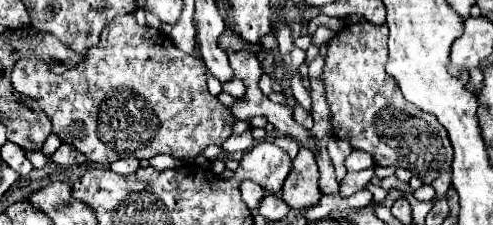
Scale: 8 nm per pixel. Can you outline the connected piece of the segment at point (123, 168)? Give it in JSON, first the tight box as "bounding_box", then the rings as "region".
{"bounding_box":[110,158,139,175],"region":[[[136,158],[119,159],[110,164],[111,170],[122,175],[127,175],[139,168],[139,160]]]}

